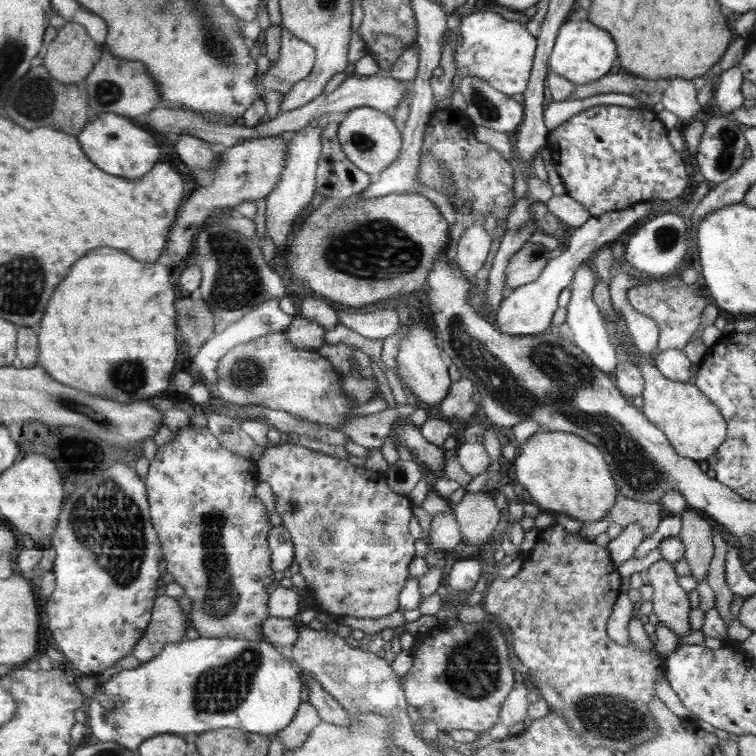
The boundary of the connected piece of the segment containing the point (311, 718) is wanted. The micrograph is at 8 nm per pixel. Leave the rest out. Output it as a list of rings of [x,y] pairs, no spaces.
[[[302,701],[290,724],[270,737],[279,739],[284,745],[284,750],[298,750],[308,739],[310,731],[318,726],[320,721],[316,708],[308,701]]]

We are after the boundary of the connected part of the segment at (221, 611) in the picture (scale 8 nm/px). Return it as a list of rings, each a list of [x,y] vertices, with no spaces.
[[[208,427],[188,428],[176,432],[174,439],[162,447],[157,447],[156,456],[152,462],[149,462],[149,471],[145,478],[146,488],[148,488],[148,502],[150,502],[150,516],[154,530],[158,534],[160,546],[163,550],[164,559],[168,562],[167,573],[174,576],[174,582],[177,582],[184,588],[186,596],[192,601],[192,612],[188,616],[188,625],[191,625],[198,631],[203,638],[234,638],[250,641],[262,641],[262,623],[268,619],[268,586],[272,584],[274,570],[271,567],[271,552],[267,539],[269,530],[272,528],[268,520],[268,511],[258,497],[254,488],[260,482],[258,480],[258,469],[255,461],[248,458],[242,458],[234,454],[221,445],[221,442],[208,430]]]

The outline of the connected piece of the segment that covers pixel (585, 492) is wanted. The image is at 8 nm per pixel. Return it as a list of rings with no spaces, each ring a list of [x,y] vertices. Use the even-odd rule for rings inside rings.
[[[541,429],[526,443],[517,445],[514,460],[516,480],[546,512],[567,514],[584,525],[604,519],[615,505],[617,486],[597,446],[577,434]]]

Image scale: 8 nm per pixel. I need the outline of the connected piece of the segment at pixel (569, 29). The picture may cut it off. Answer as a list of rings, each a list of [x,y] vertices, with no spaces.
[[[566,20],[559,28],[549,58],[549,70],[573,82],[586,84],[610,73],[616,60],[616,44],[608,32],[596,28],[592,22]]]

